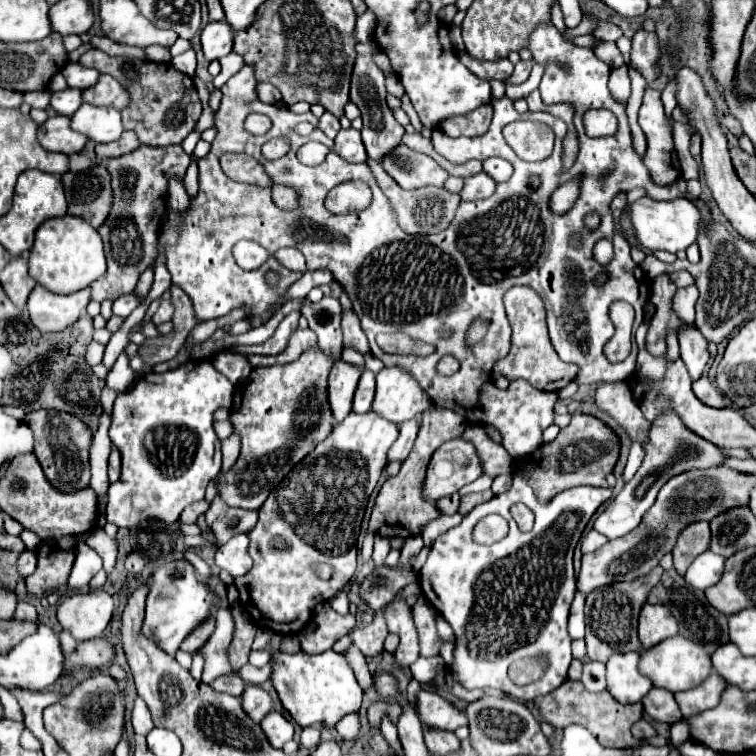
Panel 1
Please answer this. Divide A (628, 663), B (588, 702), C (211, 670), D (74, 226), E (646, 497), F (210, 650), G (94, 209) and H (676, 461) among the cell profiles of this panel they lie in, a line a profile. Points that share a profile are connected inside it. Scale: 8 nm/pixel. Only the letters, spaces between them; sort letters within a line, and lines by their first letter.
A
B
C F
D
E H
G

